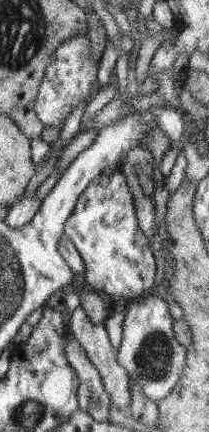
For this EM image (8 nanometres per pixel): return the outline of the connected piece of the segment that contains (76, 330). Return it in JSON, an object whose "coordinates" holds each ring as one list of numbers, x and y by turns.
{"coordinates":[[77,307,69,316,66,323,69,335,83,347,89,361,97,369,100,379,104,384,104,389,110,395,110,402,115,403,121,411,131,412,131,393,129,393,128,383,129,374,118,363,116,358,117,350,111,345,105,327,91,323,90,318,81,307]]}

